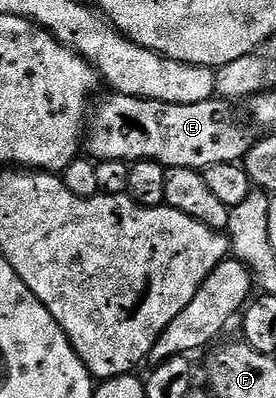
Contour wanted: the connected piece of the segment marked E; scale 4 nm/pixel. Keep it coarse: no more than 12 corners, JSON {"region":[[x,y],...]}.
{"region":[[115,92],[91,107],[87,153],[203,172],[254,141],[224,100]]}

